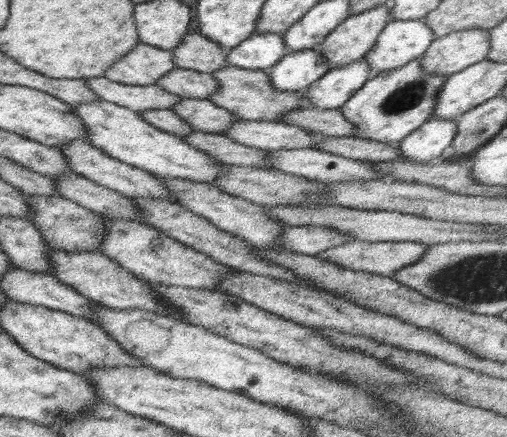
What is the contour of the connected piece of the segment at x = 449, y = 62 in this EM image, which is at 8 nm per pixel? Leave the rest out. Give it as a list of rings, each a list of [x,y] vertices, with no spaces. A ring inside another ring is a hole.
[[[463,29],[436,38],[421,58],[424,73],[452,75],[485,59],[490,49],[488,29]]]

